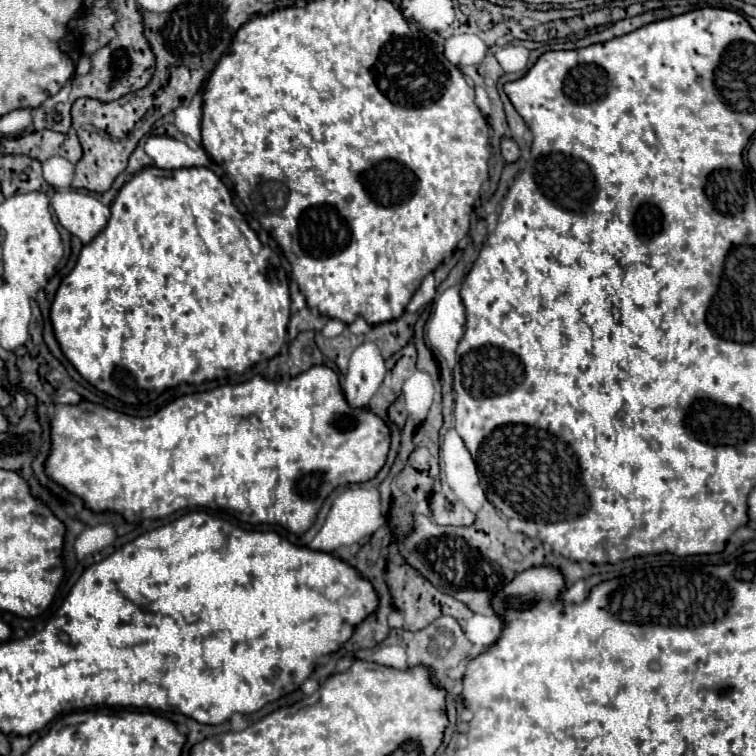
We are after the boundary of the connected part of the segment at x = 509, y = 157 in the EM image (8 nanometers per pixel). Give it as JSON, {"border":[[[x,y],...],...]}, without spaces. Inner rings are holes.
{"border":[[[502,137],[500,147],[502,147],[502,157],[504,157],[506,163],[514,163],[514,161],[518,159],[520,149],[518,149],[518,145],[516,145],[514,139],[510,139],[510,137]]]}

